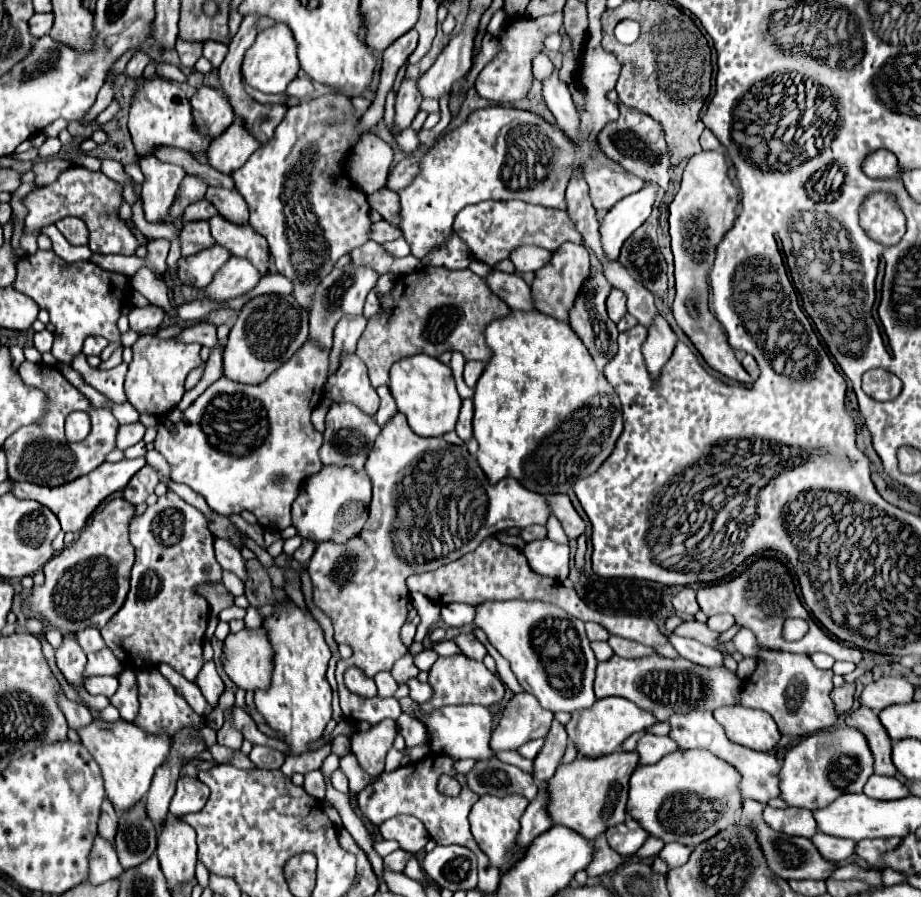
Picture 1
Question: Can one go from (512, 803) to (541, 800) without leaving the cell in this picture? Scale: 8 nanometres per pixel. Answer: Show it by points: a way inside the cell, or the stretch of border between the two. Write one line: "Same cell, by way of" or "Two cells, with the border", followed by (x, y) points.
Two cells, with the border (513, 850), (517, 834), (520, 830), (521, 816), (527, 809), (530, 801)

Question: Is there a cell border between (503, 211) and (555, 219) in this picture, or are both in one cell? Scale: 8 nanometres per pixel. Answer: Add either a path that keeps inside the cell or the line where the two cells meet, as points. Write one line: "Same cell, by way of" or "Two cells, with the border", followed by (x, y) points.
Same cell, by way of (528, 219)

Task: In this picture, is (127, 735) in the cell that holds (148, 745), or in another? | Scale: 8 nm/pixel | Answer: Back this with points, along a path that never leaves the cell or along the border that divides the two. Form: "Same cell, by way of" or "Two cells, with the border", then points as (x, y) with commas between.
Same cell, by way of (137, 743)

